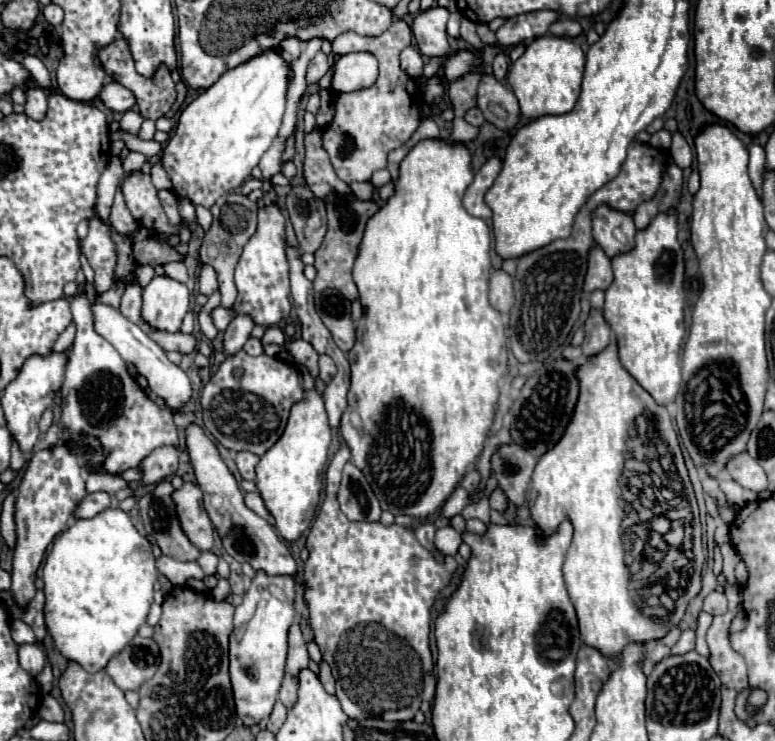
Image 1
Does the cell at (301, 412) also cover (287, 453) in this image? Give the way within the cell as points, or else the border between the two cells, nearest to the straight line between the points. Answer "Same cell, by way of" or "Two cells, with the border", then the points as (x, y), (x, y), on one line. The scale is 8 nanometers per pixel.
Same cell, by way of (299, 436)

